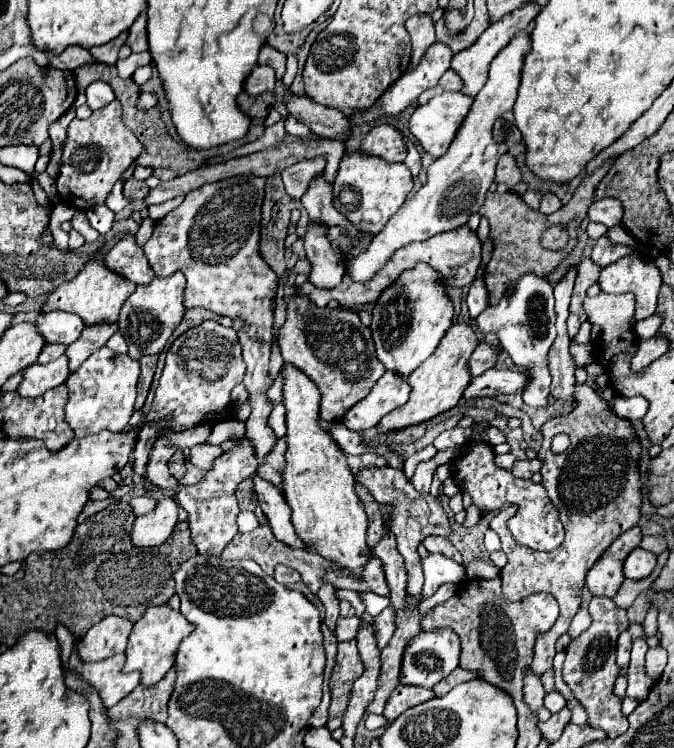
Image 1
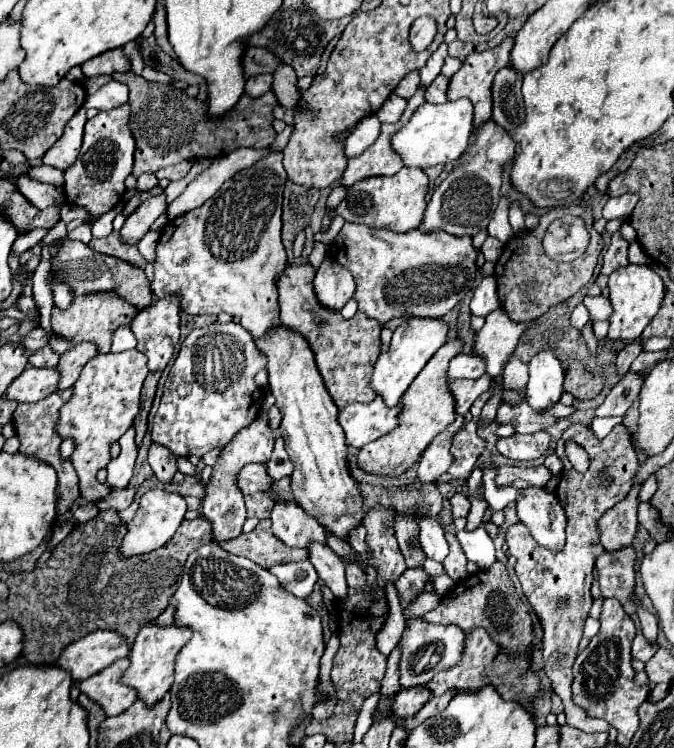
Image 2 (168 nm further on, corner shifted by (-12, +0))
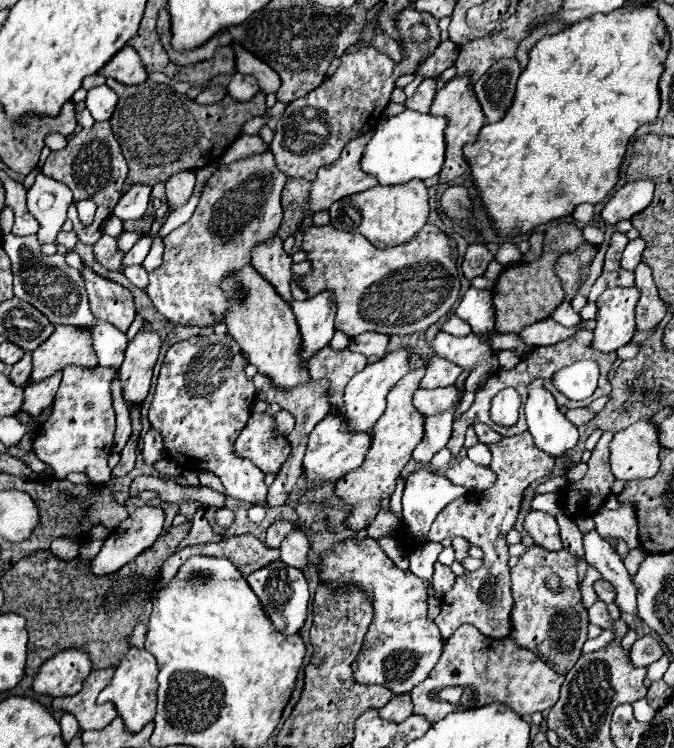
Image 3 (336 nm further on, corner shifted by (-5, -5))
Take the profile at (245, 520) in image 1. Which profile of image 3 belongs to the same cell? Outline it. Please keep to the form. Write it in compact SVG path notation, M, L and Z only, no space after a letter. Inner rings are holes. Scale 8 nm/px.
M201 509L194 514L191 521L191 530L185 540L180 543L176 552L183 549L185 546L204 544L205 542L218 542L227 538L225 534L213 533L212 527L209 525L208 520L203 517L203 515L204 511Z

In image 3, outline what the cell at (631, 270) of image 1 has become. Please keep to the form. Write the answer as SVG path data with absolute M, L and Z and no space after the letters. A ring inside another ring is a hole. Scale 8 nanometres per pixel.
M615 286L607 288L597 298L597 328L593 338L593 348L601 352L615 352L617 348L625 346L635 328L635 306L637 306L639 288L637 286Z

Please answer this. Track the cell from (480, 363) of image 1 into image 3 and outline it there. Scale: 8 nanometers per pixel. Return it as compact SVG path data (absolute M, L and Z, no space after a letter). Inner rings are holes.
M433 356L427 362L427 374L421 380L421 388L439 388L439 386L453 386L459 378L463 370L457 368L457 364L441 358L441 356Z

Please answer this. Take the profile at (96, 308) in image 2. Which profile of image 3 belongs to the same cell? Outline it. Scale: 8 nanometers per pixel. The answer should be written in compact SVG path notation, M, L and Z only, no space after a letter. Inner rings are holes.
M57 324L53 336L33 352L33 372L31 382L43 380L69 364L93 368L97 366L97 356L93 352L93 340L85 328L71 328Z

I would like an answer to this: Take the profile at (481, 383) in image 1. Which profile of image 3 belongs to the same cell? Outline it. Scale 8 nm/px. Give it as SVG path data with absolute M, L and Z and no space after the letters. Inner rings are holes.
M455 386L433 388L433 390L423 390L421 388L413 396L413 404L421 414L435 416L437 412L445 412L449 408L455 408L463 394L465 394L465 390L459 390Z

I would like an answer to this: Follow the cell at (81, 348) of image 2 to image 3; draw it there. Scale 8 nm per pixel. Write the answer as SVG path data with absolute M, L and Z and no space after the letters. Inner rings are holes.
M55 372L53 376L49 376L49 380L41 380L37 384L27 384L25 386L25 402L23 402L21 410L29 412L31 416L39 416L41 410L51 406L55 400L55 394L59 390L61 376L63 376L61 372Z

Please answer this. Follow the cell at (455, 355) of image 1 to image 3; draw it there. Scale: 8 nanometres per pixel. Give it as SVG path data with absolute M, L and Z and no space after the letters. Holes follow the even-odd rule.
M425 366L411 370L407 376L401 378L401 382L397 382L397 386L387 396L387 408L385 408L383 416L373 426L373 432L371 432L373 442L371 442L365 462L359 468L355 468L353 472L347 472L345 478L337 480L337 490L335 490L337 496L341 496L349 504L353 504L353 510L349 516L349 526L353 530L367 528L369 522L373 522L373 516L377 516L377 512L379 512L381 500L389 498L393 494L393 488L397 486L397 478L399 478L401 470L411 460L413 448L421 442L421 436L425 432L425 424L421 424L421 420L425 416L421 416L413 408L413 392L419 390L421 376L425 376Z

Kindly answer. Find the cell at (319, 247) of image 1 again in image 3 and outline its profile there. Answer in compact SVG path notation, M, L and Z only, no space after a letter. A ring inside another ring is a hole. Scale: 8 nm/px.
M319 292L317 296L311 296L303 302L293 300L291 308L301 330L303 356L305 360L309 360L333 338L337 302L333 300L333 292Z

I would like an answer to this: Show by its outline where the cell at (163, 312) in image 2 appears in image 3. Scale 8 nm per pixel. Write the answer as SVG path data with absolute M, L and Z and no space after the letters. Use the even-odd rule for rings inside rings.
M145 326L129 342L125 350L125 360L119 368L119 378L123 386L123 398L127 402L143 402L149 394L153 366L157 364L161 352L161 338L151 328Z

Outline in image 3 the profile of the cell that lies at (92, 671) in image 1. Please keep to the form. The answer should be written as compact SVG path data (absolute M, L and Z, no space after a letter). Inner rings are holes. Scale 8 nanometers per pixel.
M115 668L93 670L87 676L79 694L55 698L53 708L71 712L79 720L79 726L83 730L105 728L117 716L117 710L113 708L113 704L97 704L97 696L109 684L109 680L113 678L113 672L115 672Z

